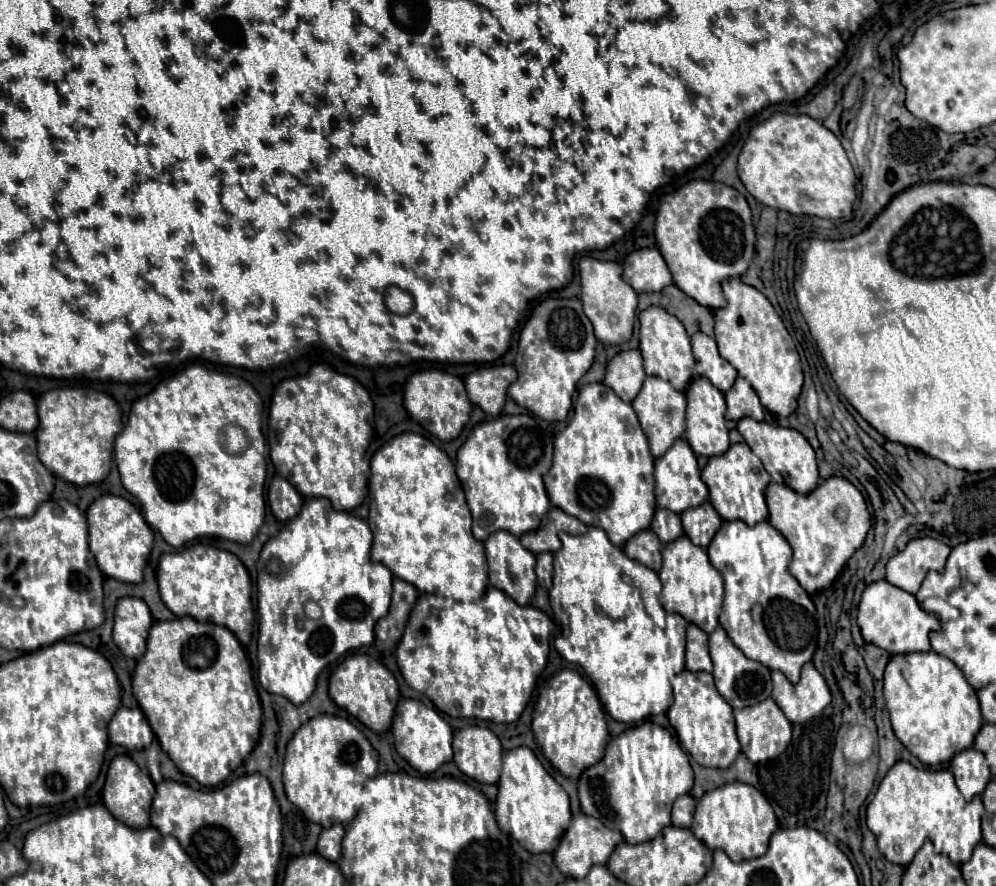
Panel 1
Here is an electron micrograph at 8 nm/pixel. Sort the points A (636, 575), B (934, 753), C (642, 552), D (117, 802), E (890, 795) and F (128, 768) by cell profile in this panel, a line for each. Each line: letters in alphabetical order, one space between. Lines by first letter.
A
B
C
D F
E

